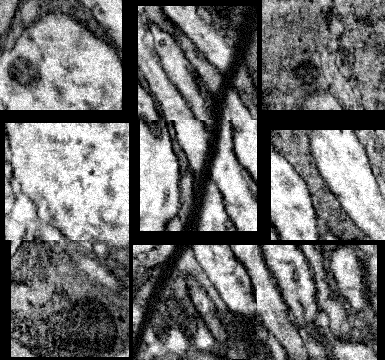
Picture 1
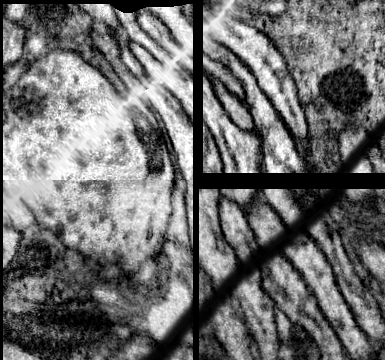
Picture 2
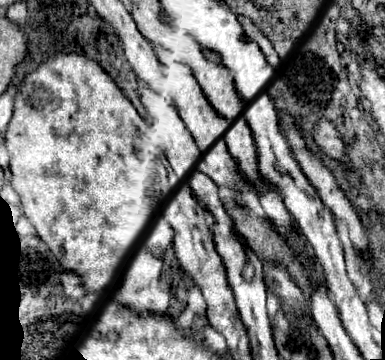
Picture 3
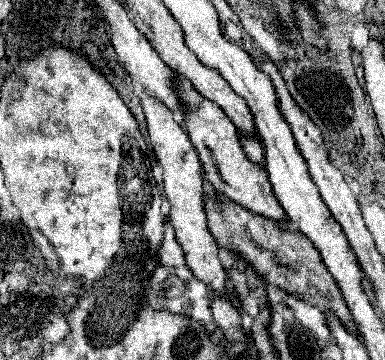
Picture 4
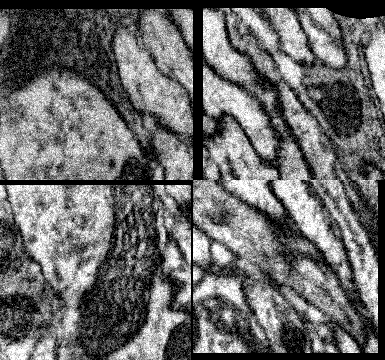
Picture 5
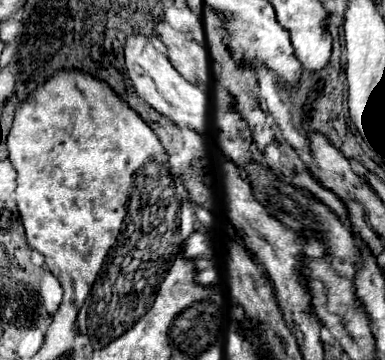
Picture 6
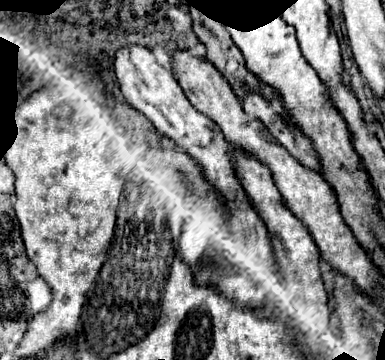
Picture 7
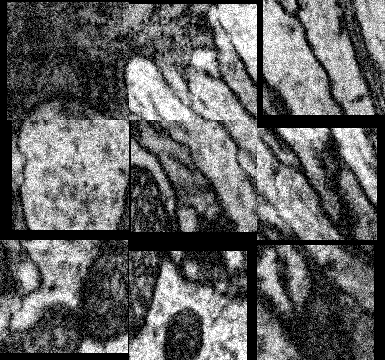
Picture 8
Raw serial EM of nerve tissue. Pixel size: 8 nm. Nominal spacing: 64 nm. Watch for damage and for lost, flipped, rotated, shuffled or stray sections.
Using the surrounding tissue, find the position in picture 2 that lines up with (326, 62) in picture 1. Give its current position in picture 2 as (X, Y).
(365, 73)

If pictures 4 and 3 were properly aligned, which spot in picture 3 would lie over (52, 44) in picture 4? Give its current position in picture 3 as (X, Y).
(66, 59)

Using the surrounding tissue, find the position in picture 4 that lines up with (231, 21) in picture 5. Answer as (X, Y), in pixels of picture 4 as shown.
(221, 14)

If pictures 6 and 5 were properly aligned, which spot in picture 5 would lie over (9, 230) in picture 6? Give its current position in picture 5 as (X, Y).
(4, 241)

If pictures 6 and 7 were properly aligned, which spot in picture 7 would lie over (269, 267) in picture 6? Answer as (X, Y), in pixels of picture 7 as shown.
(286, 267)

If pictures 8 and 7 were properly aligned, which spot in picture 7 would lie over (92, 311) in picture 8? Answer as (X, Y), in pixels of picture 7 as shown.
(98, 324)

